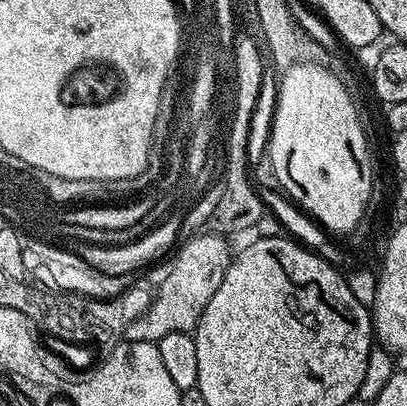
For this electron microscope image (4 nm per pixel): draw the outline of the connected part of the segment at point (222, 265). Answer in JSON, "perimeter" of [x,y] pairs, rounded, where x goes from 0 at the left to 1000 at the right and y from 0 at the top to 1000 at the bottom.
{"perimeter":[[[504,567],[467,584],[469,591],[452,594],[447,613],[430,626],[408,682],[386,692],[364,764],[344,783],[322,791],[314,810],[319,837],[383,842],[413,823],[474,820],[491,793],[491,773],[501,773],[511,741],[521,736],[521,724],[531,724],[541,695],[550,695],[550,675],[560,675],[570,638],[570,618],[555,603],[558,584]]]}

